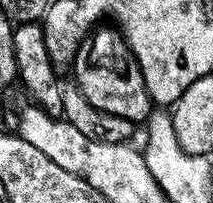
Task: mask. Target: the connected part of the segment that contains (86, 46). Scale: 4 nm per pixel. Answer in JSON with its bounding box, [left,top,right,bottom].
[72,26,155,125]

